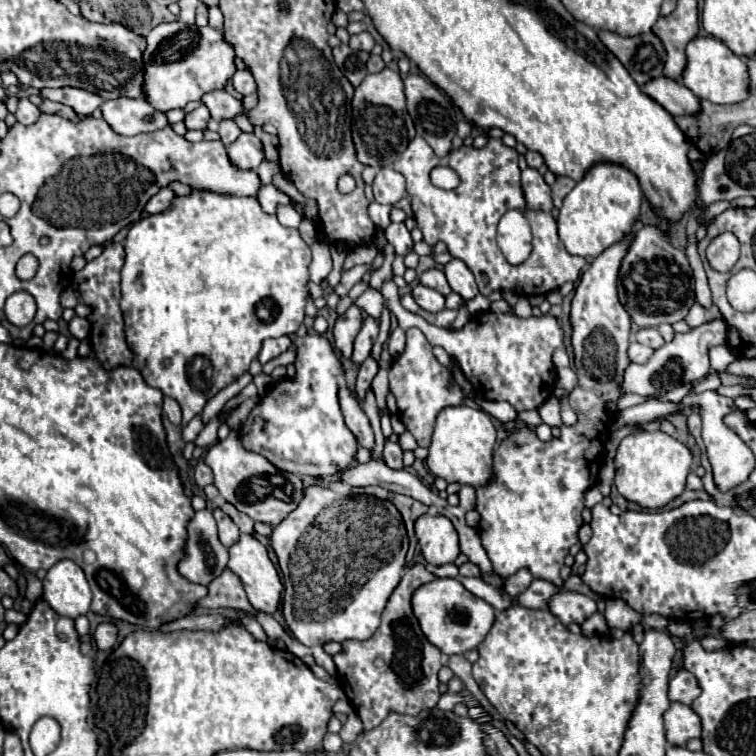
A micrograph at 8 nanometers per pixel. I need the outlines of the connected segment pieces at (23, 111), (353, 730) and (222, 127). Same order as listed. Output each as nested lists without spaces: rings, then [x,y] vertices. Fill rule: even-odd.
[[[23,97],[21,101],[19,101],[19,107],[17,107],[17,111],[15,111],[15,119],[17,119],[17,123],[21,123],[21,125],[33,125],[37,119],[39,119],[39,109],[27,99],[27,97]]]
[[[351,713],[349,719],[347,719],[347,723],[341,727],[339,737],[341,737],[345,743],[353,743],[361,731],[363,731],[363,725],[361,725],[359,717],[357,717],[355,713]]]
[[[227,119],[227,121],[221,121],[221,123],[219,123],[219,135],[221,135],[223,145],[229,147],[229,145],[241,135],[241,129],[235,125],[235,121]]]

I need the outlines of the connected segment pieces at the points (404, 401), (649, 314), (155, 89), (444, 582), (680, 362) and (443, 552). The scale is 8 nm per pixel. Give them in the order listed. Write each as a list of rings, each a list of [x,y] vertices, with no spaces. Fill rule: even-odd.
[[[419,329],[407,331],[405,351],[393,359],[393,365],[389,369],[389,389],[397,399],[399,419],[403,421],[407,431],[413,433],[419,447],[429,447],[433,423],[439,411],[449,405],[461,405],[465,399],[463,387],[457,385],[451,371],[435,359],[435,355],[431,353],[431,343]]]
[[[641,227],[627,247],[617,277],[619,301],[639,327],[657,327],[661,323],[677,323],[687,317],[695,303],[695,279],[687,255],[671,245],[657,227]]]
[[[183,21],[175,23],[161,23],[147,35],[147,49],[143,53],[145,61],[145,95],[147,101],[157,111],[169,111],[169,109],[183,109],[189,101],[201,101],[201,97],[209,91],[223,89],[225,83],[233,77],[237,71],[235,67],[235,49],[231,43],[225,41],[223,33],[213,27],[191,27]]]
[[[437,577],[435,581],[421,585],[411,597],[411,607],[427,641],[431,641],[431,645],[447,655],[477,649],[495,621],[495,609],[481,597],[469,593],[459,579]]]
[[[723,319],[699,325],[689,333],[677,333],[671,343],[665,343],[661,349],[653,353],[649,363],[645,365],[631,363],[627,367],[623,377],[623,391],[639,395],[657,395],[663,391],[671,391],[683,383],[697,383],[705,379],[709,373],[709,347],[723,345],[725,341],[727,341],[727,325],[723,325]]]
[[[423,515],[415,523],[421,553],[429,565],[441,567],[457,559],[459,541],[453,523],[443,515]]]

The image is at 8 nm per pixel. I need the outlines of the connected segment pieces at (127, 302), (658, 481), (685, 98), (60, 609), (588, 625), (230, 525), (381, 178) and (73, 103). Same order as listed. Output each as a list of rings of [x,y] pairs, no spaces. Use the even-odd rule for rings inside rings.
[[[193,191],[189,197],[175,197],[173,209],[159,213],[159,215],[145,217],[129,229],[127,239],[125,239],[125,265],[121,269],[121,291],[123,291],[121,311],[125,317],[127,345],[133,351],[133,367],[143,375],[147,385],[159,389],[165,397],[171,397],[179,403],[183,411],[183,425],[187,425],[205,407],[205,403],[211,397],[215,397],[223,387],[227,387],[231,381],[241,377],[245,371],[249,371],[249,363],[259,355],[261,343],[267,337],[291,335],[299,329],[305,317],[305,299],[309,295],[309,289],[307,289],[309,263],[311,263],[311,249],[301,239],[299,231],[287,229],[277,221],[275,215],[263,213],[255,197],[229,197],[229,195],[219,195],[219,193]],[[207,309],[219,309],[219,313],[213,313],[213,317],[203,319],[203,313],[207,313]]]
[[[643,431],[621,441],[615,457],[615,487],[627,499],[645,509],[661,509],[685,491],[691,469],[689,449],[663,431]]]
[[[667,77],[653,79],[643,87],[643,93],[647,93],[661,107],[665,107],[673,117],[687,115],[687,113],[699,113],[701,99],[695,93],[691,93],[691,89],[687,89],[685,85],[673,79],[667,79]]]
[[[71,559],[55,563],[43,579],[43,601],[63,617],[85,615],[91,605],[91,589],[83,569]]]
[[[601,613],[591,615],[583,625],[581,625],[581,635],[605,635],[609,631],[607,621]]]
[[[213,509],[213,515],[217,519],[217,527],[219,527],[219,539],[225,547],[235,545],[235,541],[239,541],[239,529],[237,525],[231,521],[231,517],[227,517],[221,509]]]
[[[383,167],[375,175],[373,193],[375,193],[377,203],[395,205],[397,201],[405,197],[405,177],[391,167]]]
[[[65,87],[65,89],[43,89],[41,97],[51,99],[51,101],[59,101],[63,105],[69,105],[79,117],[91,115],[103,103],[103,99],[99,95],[87,93],[83,89],[71,89],[71,87]]]

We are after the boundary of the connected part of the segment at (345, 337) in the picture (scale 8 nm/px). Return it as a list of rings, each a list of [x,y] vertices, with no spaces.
[[[351,303],[351,307],[337,317],[333,327],[334,347],[345,357],[349,359],[353,353],[353,341],[363,325],[363,317],[359,313],[359,307]]]

